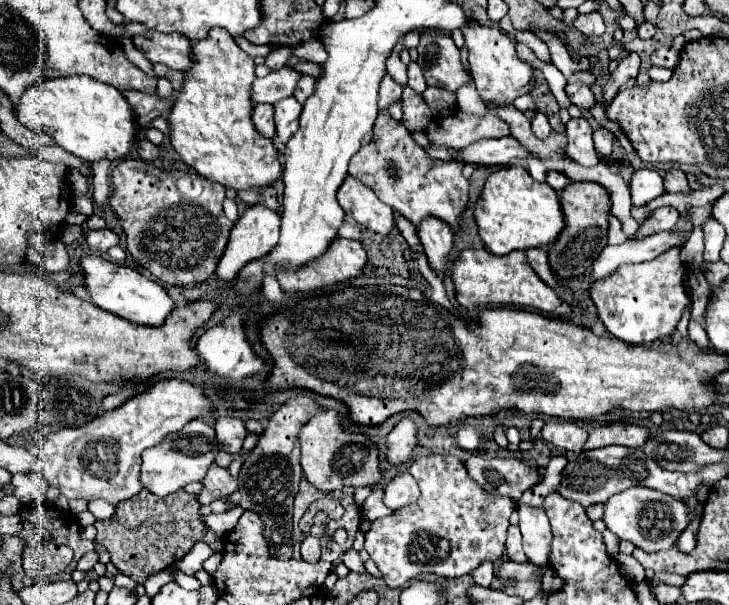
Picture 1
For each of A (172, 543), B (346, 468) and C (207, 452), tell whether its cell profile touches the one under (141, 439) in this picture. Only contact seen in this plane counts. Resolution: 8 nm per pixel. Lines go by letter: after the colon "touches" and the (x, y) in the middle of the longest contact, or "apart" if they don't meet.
A: touches (129, 498)
B: apart
C: touches (159, 442)

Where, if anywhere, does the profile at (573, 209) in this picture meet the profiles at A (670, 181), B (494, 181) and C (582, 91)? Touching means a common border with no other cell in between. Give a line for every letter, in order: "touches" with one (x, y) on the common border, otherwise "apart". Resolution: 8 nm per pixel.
A: apart
B: touches (563, 221)
C: apart

